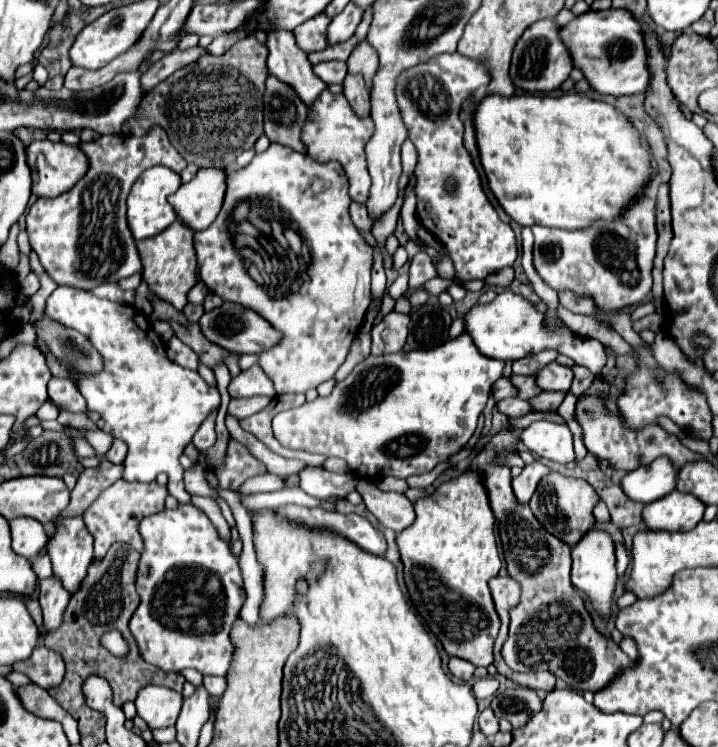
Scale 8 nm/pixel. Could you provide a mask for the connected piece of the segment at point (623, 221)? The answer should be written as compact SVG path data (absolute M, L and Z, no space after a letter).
M649 184L645 194L633 200L615 222L595 220L591 228L567 232L559 228L535 226L533 262L541 278L553 290L575 290L591 296L599 310L617 312L625 306L639 304L651 292L651 268L655 258L655 196L657 184Z

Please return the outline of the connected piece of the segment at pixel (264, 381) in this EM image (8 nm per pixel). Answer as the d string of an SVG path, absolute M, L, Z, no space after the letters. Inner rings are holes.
M252 366L242 371L230 382L230 396L252 397L252 396L275 396L275 388L271 378L263 372L261 366Z

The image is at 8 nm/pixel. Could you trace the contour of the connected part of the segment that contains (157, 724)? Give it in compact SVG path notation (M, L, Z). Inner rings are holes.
M145 686L134 703L137 714L147 722L151 730L167 728L175 726L179 718L183 694L165 686Z

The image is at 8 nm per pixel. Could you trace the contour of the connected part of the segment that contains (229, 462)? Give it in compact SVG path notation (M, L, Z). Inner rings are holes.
M237 440L229 442L225 466L215 470L215 474L219 478L219 486L229 488L229 490L237 490L249 476L265 474L265 472L267 472L265 466L257 458L253 458L249 454L249 450L243 444L239 444Z

